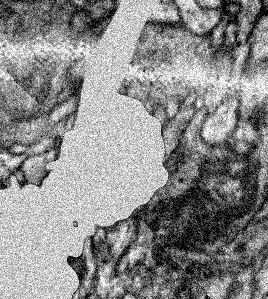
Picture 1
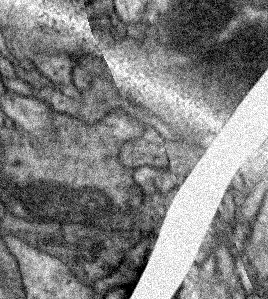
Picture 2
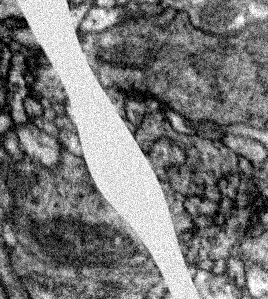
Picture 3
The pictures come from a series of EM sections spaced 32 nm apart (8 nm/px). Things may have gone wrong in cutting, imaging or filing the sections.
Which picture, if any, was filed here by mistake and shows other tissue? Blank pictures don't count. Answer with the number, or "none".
none

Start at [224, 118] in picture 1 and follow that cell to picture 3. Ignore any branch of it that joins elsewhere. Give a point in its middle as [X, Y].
[45, 148]

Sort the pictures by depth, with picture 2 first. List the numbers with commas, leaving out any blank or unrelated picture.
2, 3, 1

